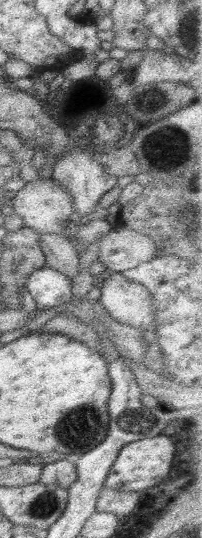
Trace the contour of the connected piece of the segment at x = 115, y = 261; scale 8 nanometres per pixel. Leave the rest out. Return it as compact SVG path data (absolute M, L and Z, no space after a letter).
M117 227L101 237L98 259L103 269L121 272L140 263L151 261L158 255L158 244L147 235L127 227Z

